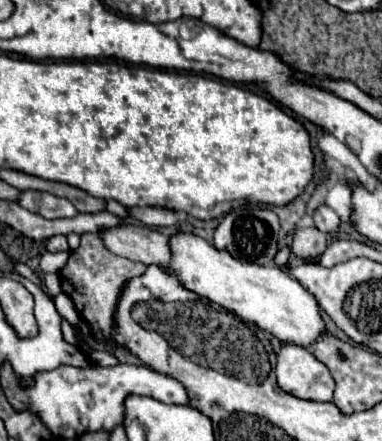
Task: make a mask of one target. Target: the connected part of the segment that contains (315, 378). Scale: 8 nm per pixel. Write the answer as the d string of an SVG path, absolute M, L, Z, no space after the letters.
M284 345L276 363L278 385L294 397L312 401L332 401L334 379L324 363L320 363L308 349L298 345Z

